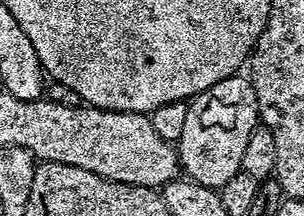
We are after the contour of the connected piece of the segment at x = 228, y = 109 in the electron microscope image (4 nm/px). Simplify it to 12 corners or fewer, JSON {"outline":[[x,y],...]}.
{"outline":[[250,77],[190,99],[182,173],[216,188],[241,171],[259,105]]}

